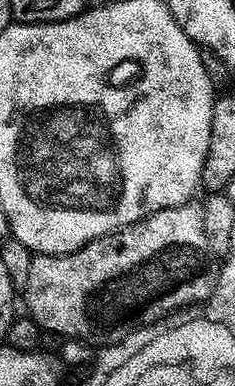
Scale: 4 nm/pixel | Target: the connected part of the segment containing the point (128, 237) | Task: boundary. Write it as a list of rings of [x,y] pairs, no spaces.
[[[189,200],[174,208],[159,210],[153,214],[148,214],[145,218],[140,218],[134,224],[124,226],[116,230],[113,234],[107,234],[101,238],[96,238],[93,242],[88,242],[82,249],[74,251],[72,254],[38,254],[35,255],[30,264],[30,280],[22,287],[22,294],[28,297],[27,313],[40,325],[41,330],[58,332],[65,340],[69,338],[79,338],[80,341],[91,344],[99,348],[109,346],[111,342],[122,340],[130,332],[134,332],[143,326],[149,326],[155,322],[167,319],[167,314],[172,314],[175,310],[180,310],[183,306],[188,308],[202,304],[206,300],[207,294],[216,286],[216,275],[218,273],[218,255],[212,251],[210,240],[206,240],[206,227],[202,225],[203,205],[199,201]]]

